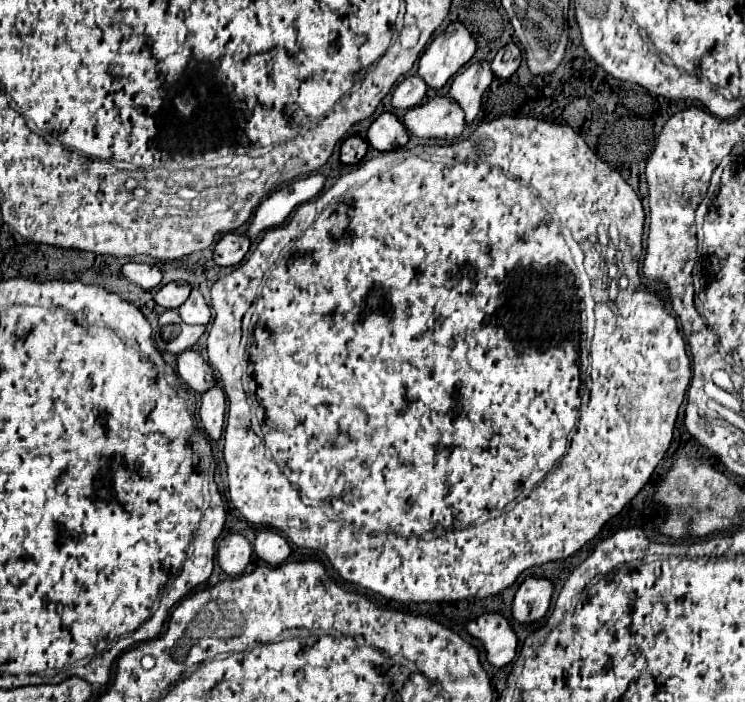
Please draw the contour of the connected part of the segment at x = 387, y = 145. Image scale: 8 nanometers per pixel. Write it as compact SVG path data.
M381 113L367 131L367 141L377 151L395 151L405 147L409 141L407 131L403 131L403 121L395 113Z

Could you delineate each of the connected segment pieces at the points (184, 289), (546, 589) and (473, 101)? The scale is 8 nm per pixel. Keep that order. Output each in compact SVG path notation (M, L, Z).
M173 281L173 283L163 285L157 291L155 301L165 309L175 309L175 307L181 307L187 301L189 293L191 293L191 285L187 281Z
M529 575L521 583L513 601L513 617L521 623L531 623L541 619L551 603L553 583L545 577Z
M487 61L471 63L471 65L463 67L453 77L451 89L449 89L449 97L455 99L463 107L467 125L473 123L473 119L477 117L479 107L481 107L481 97L483 97L485 89L491 85L493 77L495 75L493 75L491 65Z

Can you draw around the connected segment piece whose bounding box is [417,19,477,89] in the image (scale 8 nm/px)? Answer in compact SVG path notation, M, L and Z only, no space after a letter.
M459 19L439 33L419 59L419 77L433 89L439 89L453 77L475 53L477 39Z

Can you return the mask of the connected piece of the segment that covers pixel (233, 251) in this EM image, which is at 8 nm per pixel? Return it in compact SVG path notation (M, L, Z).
M227 233L219 239L215 247L215 263L217 265L237 265L249 251L249 237L247 235L237 235L237 233Z

